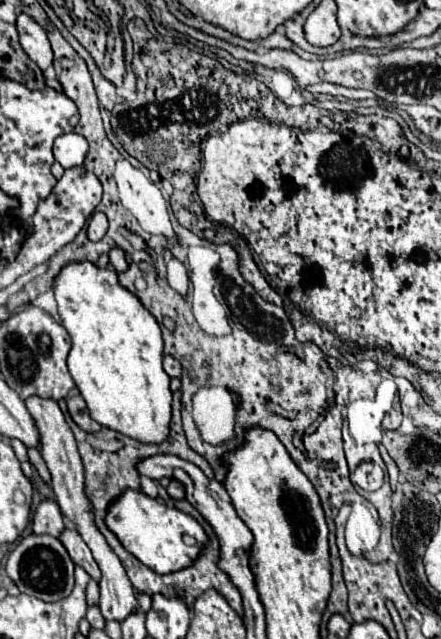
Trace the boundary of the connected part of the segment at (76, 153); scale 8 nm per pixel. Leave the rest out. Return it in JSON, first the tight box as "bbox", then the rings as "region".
{"bbox":[54,132,88,168],"region":[[[70,132],[70,134],[56,138],[54,142],[54,158],[56,162],[62,164],[62,168],[82,166],[86,154],[88,154],[88,142],[80,134]]]}

